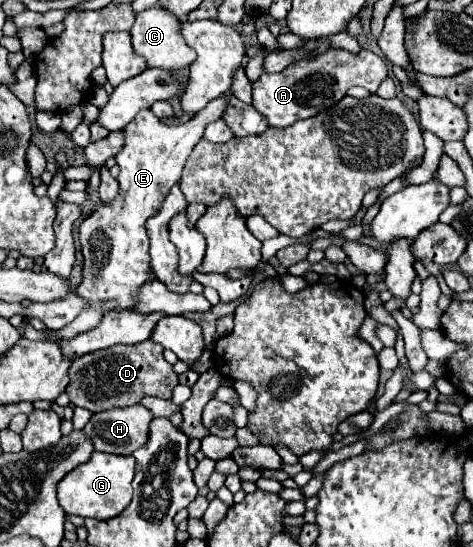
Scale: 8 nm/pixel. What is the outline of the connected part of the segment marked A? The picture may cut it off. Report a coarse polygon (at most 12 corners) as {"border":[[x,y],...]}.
{"border":[[328,49],[254,83],[270,127],[372,95],[388,77],[376,53]]}

